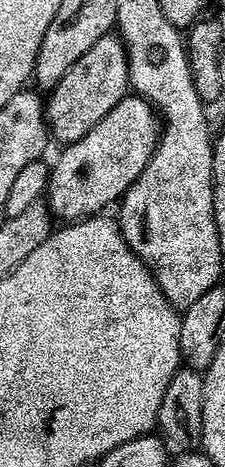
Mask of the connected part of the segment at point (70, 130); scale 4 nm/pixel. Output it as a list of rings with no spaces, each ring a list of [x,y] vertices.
[[[114,31],[107,32],[73,62],[68,72],[49,92],[49,99],[45,104],[48,133],[54,139],[56,136],[63,146],[72,144],[77,138],[85,138],[85,134],[89,134],[89,130],[93,130],[93,126],[97,126],[97,122],[101,122],[101,118],[105,118],[105,114],[109,114],[109,110],[113,110],[113,106],[117,106],[117,102],[121,102],[121,98],[128,95],[130,83],[127,47]]]

